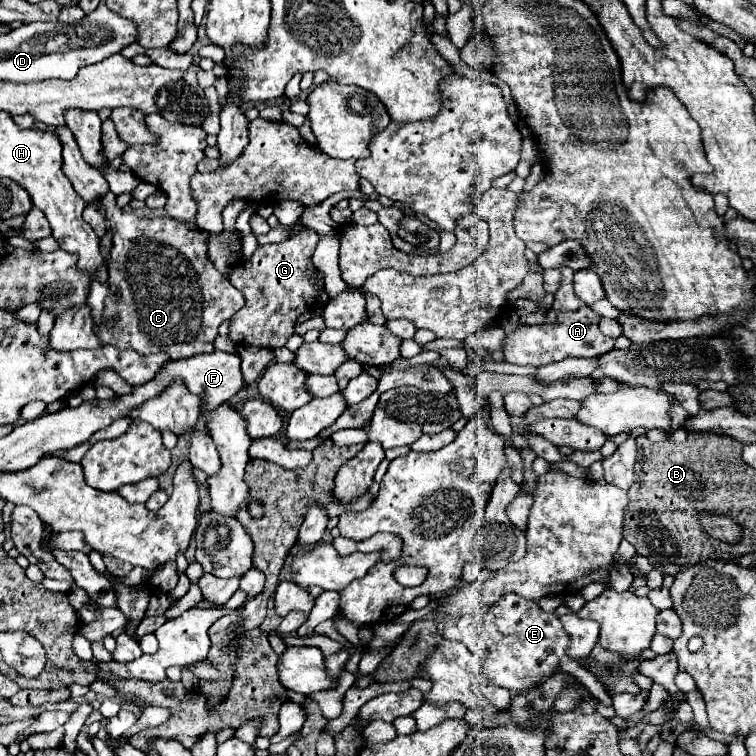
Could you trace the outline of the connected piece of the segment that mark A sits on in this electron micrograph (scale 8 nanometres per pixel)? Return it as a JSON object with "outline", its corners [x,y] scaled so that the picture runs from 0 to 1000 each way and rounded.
{"outline":[[[743,358],[743,380],[733,390],[733,403],[722,414],[722,425],[712,430],[696,430],[683,435],[669,446],[669,459],[667,459],[667,475],[680,483],[701,483],[701,485],[714,485],[725,483],[733,478],[743,478],[749,472],[794,472],[812,462],[815,448],[802,446],[794,438],[794,417],[775,406],[767,393],[759,388],[757,377],[757,358]]]}

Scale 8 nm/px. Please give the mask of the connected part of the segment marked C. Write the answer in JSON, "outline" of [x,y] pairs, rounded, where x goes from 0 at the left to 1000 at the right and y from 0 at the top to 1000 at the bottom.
{"outline":[[[143,253],[132,261],[127,274],[138,276],[140,290],[146,292],[148,311],[151,311],[151,327],[146,332],[146,377],[156,382],[159,398],[148,401],[143,396],[138,419],[151,419],[153,427],[148,435],[132,433],[127,435],[127,443],[135,454],[151,456],[156,462],[177,462],[185,470],[201,470],[201,467],[220,467],[225,475],[246,475],[265,467],[280,467],[283,464],[283,448],[288,446],[288,433],[296,422],[304,422],[320,403],[323,393],[320,388],[296,369],[294,361],[288,361],[280,348],[272,340],[272,313],[275,308],[254,303],[233,290],[217,287],[217,290],[185,290],[177,282],[161,282],[161,276],[153,271],[153,258]]]}

